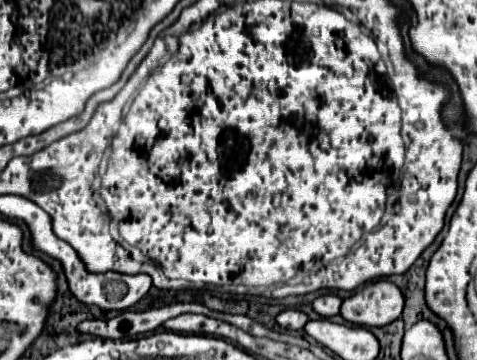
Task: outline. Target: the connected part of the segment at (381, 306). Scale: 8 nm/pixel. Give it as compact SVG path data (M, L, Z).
M388 279L366 283L342 301L340 315L362 327L384 327L402 315L404 295Z

